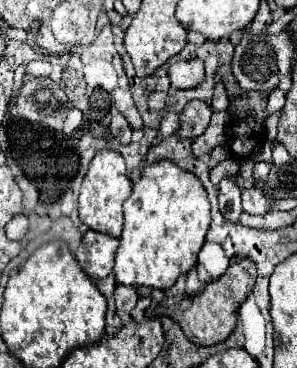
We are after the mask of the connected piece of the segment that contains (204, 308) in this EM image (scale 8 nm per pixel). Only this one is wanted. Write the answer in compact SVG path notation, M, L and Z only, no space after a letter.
M247 257L233 259L225 275L207 283L205 289L199 291L197 295L187 295L173 311L169 311L169 315L181 325L185 337L193 343L215 345L219 341L225 341L237 323L237 309L245 301L247 293L253 289L255 279L257 279L255 263L251 263Z

